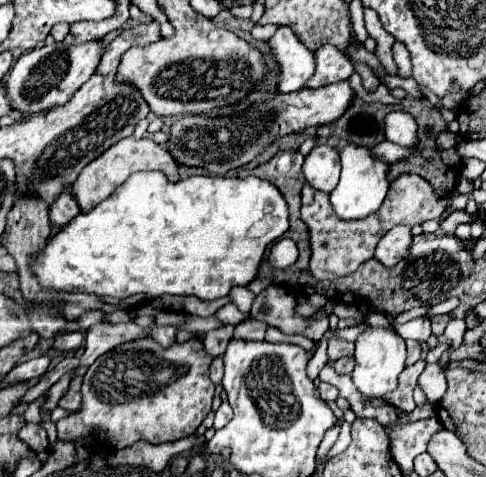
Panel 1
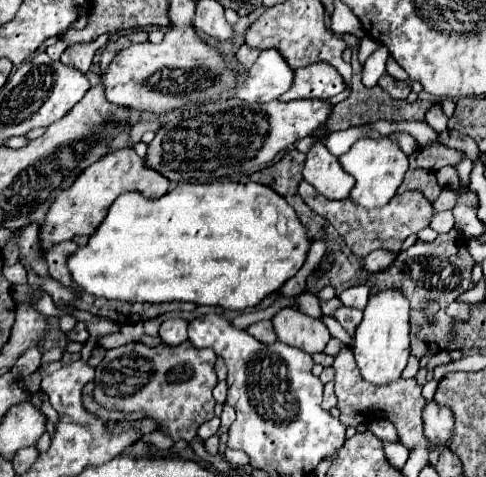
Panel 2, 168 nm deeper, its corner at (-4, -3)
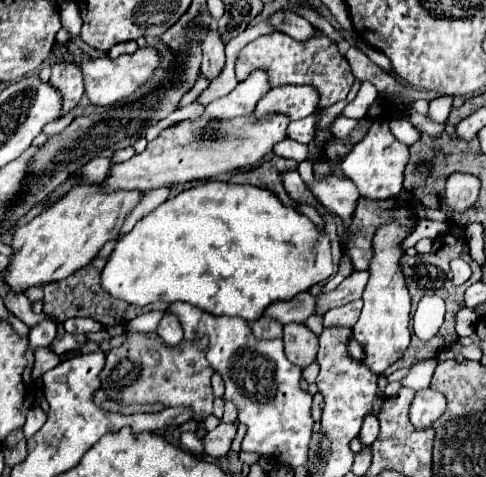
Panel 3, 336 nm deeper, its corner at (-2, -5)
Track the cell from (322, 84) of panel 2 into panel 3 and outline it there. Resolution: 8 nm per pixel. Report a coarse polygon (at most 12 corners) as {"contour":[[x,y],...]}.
{"contour":[[274,87],[256,105],[256,117],[286,113],[302,119],[316,111],[316,91]]}

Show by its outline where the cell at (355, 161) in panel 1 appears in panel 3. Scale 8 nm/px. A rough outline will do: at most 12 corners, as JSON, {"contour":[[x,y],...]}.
{"contour":[[386,121],[340,161],[362,197],[404,189],[408,145]]}

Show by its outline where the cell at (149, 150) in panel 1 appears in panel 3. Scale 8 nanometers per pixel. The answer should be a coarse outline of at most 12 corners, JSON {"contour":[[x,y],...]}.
{"contour":[[74,185],[16,229],[4,281],[60,281],[118,237],[142,191]]}

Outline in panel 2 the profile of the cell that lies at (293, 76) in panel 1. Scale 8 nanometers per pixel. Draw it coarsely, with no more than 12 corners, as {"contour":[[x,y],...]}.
{"contour":[[276,49],[260,53],[234,97],[268,103],[292,85]]}

